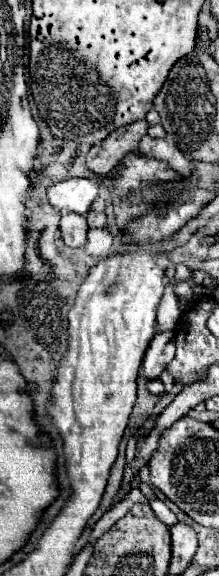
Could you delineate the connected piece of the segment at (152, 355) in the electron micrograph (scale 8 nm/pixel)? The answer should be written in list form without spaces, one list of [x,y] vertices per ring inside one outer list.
[[[162,332],[162,334],[156,334],[144,354],[144,362],[142,362],[142,370],[144,370],[144,376],[148,380],[154,380],[158,378],[164,368],[168,366],[168,362],[174,358],[174,352],[176,352],[176,346],[174,346],[174,332]]]

